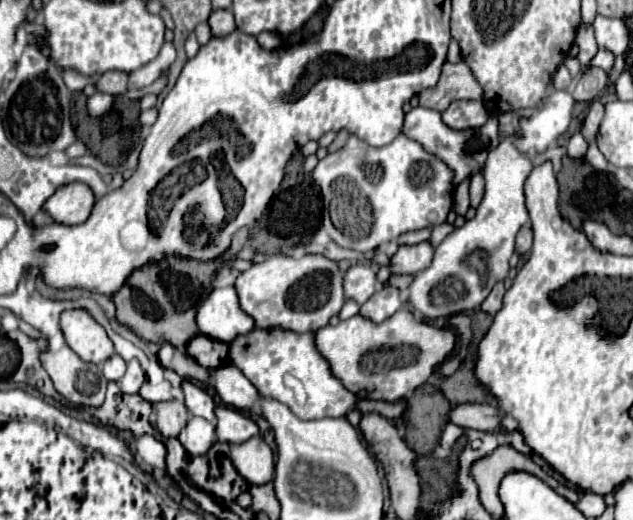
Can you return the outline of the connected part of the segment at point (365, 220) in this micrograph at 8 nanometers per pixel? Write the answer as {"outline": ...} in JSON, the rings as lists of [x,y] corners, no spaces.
{"outline":[[[352,135],[340,151],[328,153],[316,165],[312,177],[320,185],[324,195],[324,227],[328,235],[344,249],[374,251],[382,243],[398,239],[398,235],[402,233],[442,225],[454,205],[454,173],[450,173],[450,169],[446,169],[446,165],[442,165],[438,157],[426,153],[426,149],[418,145],[418,141],[406,135],[398,135],[390,145],[376,151],[368,147],[362,139]]]}

